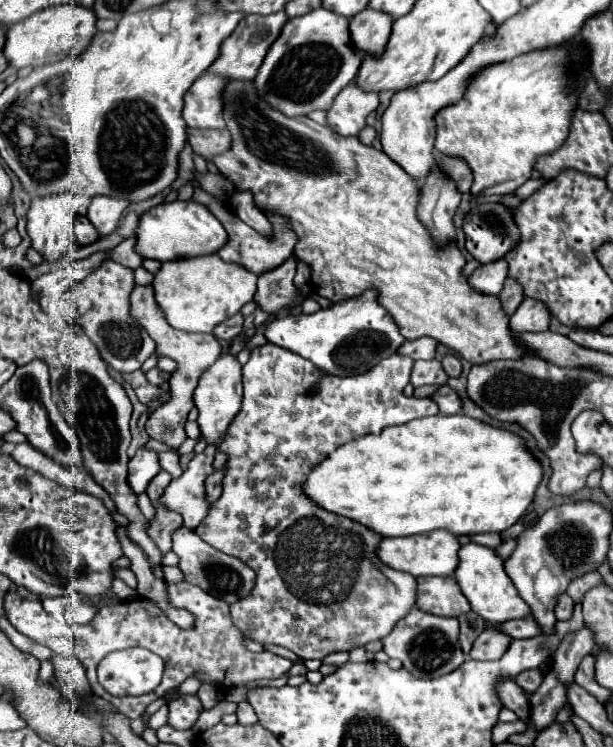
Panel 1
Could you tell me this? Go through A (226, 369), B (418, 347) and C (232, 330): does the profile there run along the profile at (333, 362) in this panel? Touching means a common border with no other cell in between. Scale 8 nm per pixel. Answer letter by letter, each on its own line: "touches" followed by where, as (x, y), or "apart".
A: apart
B: touches (400, 345)
C: apart

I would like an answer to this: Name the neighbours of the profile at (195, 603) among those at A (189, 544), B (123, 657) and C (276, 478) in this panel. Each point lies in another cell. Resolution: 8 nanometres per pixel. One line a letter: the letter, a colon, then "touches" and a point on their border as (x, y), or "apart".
A: touches (208, 593)
B: touches (123, 649)
C: touches (236, 624)

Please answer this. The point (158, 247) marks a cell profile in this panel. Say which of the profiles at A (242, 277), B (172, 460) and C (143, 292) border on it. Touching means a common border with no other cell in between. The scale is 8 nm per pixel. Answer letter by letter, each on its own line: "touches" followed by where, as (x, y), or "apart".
A: touches (189, 257)
B: apart
C: apart

